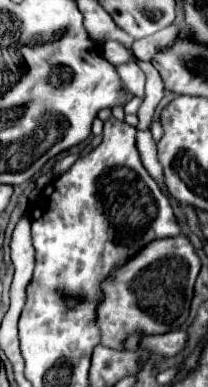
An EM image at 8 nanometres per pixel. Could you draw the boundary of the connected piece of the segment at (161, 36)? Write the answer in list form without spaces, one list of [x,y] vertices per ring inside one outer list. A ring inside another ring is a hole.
[[[169,25],[167,29],[159,31],[159,33],[151,35],[151,37],[147,37],[147,39],[135,41],[133,51],[135,51],[135,55],[137,55],[139,61],[151,61],[151,57],[153,57],[161,47],[169,45],[171,41],[175,41],[177,35],[179,35],[179,27],[177,27],[177,25]]]

